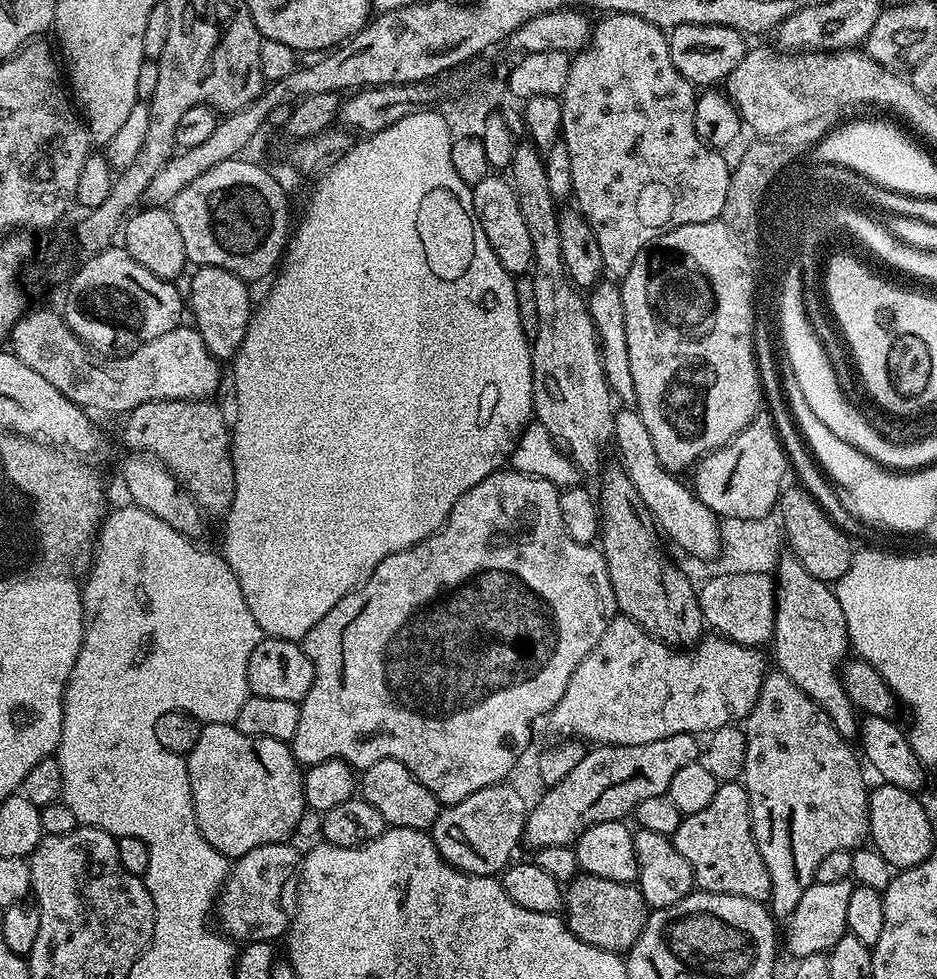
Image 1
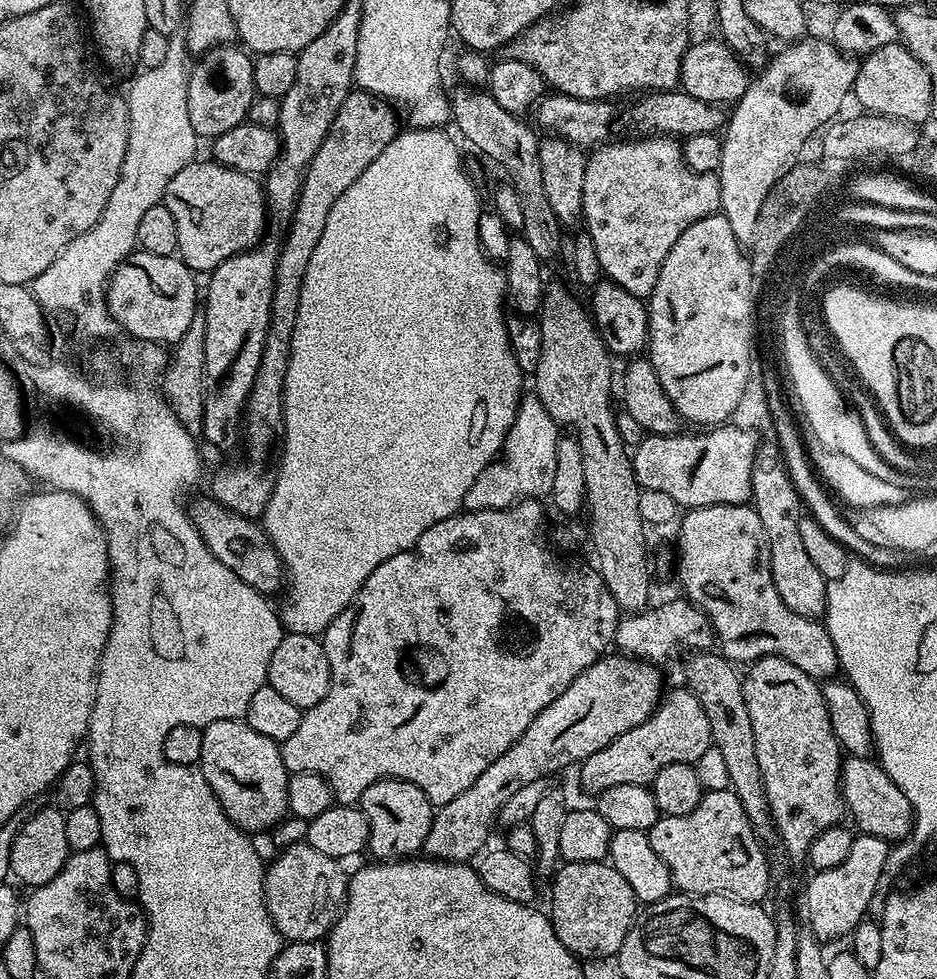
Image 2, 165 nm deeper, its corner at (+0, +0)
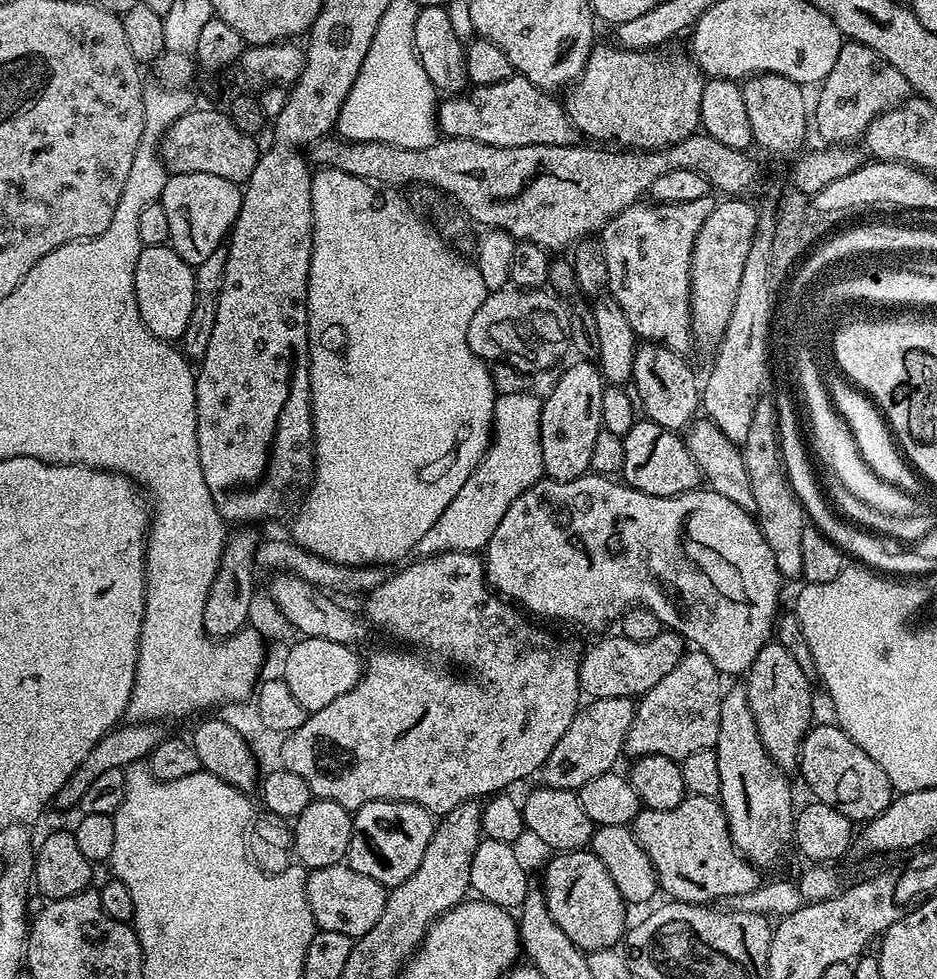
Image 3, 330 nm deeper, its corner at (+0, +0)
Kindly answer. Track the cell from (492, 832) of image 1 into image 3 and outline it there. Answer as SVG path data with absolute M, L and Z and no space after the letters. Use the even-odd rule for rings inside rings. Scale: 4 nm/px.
M602 698L585 703L577 711L575 718L570 722L570 726L566 726L566 734L562 734L562 738L558 738L558 746L554 746L550 758L546 758L542 769L543 787L578 790L583 784L590 782L590 778L598 778L598 774L613 771L617 767L616 759L622 756L624 752L626 734L636 717L636 707L637 705L629 698Z

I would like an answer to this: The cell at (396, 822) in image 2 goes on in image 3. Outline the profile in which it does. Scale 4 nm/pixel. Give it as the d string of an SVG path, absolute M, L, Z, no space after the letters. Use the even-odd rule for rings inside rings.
M405 800L366 802L355 809L352 817L352 837L346 863L358 874L374 878L374 882L383 884L389 890L397 888L410 878L410 874L414 874L414 870L418 870L422 854L426 854L426 846L430 846L433 827L432 813L417 804Z

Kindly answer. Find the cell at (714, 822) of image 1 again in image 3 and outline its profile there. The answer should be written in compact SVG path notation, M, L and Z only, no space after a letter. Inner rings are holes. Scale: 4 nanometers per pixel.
M688 794L674 810L641 807L630 827L642 850L650 854L650 862L654 862L659 887L663 891L665 888L673 901L686 904L720 902L730 896L750 894L762 883L756 865L745 860L734 846L719 799Z

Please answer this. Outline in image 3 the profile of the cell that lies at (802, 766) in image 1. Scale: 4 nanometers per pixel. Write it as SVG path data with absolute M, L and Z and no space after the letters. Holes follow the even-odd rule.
M777 642L764 644L762 650L758 650L758 658L754 658L747 670L748 701L756 729L762 738L766 754L770 754L770 758L781 770L795 769L800 763L800 747L804 735L814 723L812 685L813 681L802 674L793 655Z

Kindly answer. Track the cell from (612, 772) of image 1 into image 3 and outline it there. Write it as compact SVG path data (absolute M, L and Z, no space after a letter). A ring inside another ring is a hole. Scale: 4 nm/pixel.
M685 651L678 666L674 666L658 686L639 697L636 717L626 734L624 752L632 758L662 754L679 762L698 750L715 749L720 725L720 680L722 673L704 652Z

